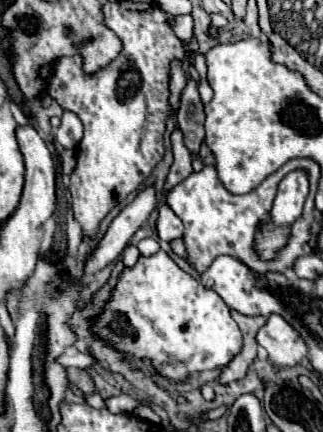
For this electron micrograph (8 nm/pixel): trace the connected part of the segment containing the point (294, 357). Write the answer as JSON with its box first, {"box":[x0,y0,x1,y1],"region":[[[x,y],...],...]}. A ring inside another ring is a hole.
{"box":[257,315,307,369],"region":[[[271,315],[257,333],[257,343],[267,349],[269,359],[277,369],[297,365],[307,355],[307,345],[297,329],[281,315]]]}

